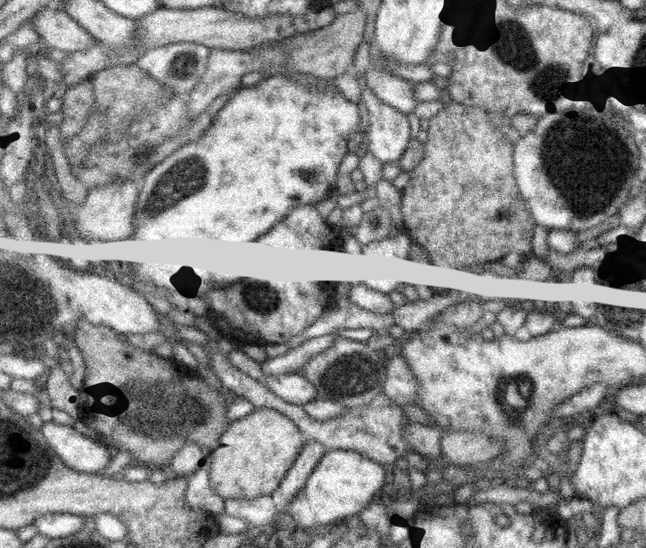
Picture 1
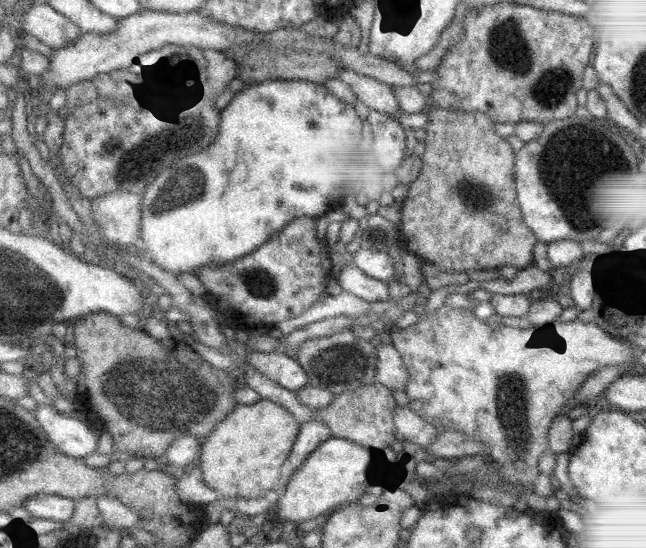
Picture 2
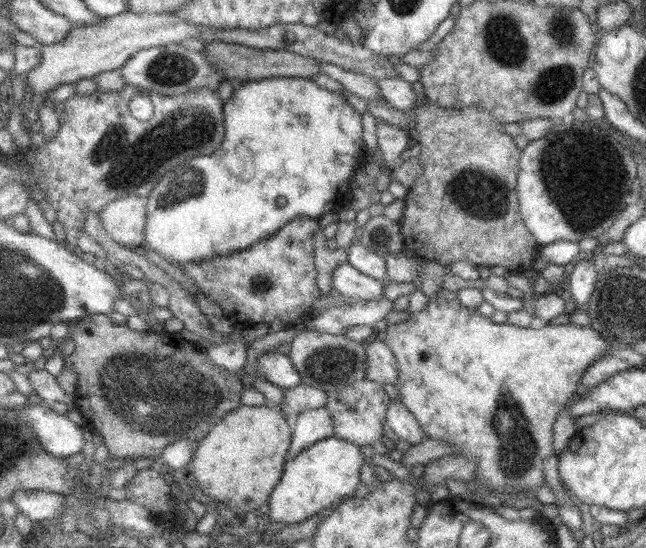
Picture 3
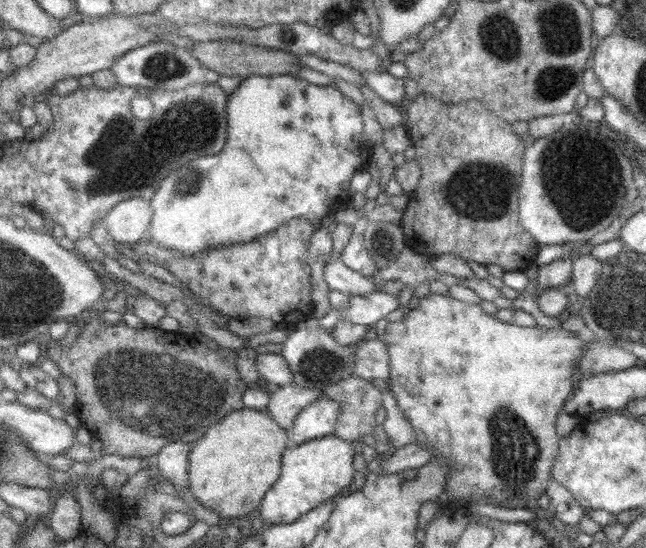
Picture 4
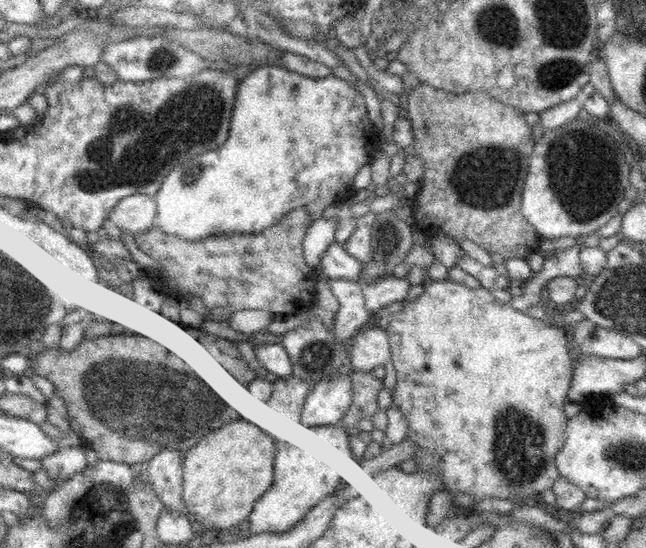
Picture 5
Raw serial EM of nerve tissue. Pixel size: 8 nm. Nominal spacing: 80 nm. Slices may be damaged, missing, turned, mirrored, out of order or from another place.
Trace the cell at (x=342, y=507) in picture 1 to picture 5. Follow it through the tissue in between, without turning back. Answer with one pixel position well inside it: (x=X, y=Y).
(x=307, y=472)

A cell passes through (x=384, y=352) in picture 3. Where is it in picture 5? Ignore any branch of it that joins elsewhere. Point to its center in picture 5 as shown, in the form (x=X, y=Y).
(x=370, y=348)

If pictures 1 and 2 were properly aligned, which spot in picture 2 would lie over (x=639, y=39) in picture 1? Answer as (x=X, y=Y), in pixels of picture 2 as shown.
(x=638, y=46)

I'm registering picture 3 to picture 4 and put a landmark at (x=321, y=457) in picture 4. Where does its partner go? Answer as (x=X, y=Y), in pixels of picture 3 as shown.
(x=321, y=457)

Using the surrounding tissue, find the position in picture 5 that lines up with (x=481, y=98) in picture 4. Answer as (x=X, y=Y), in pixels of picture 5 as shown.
(x=485, y=91)

